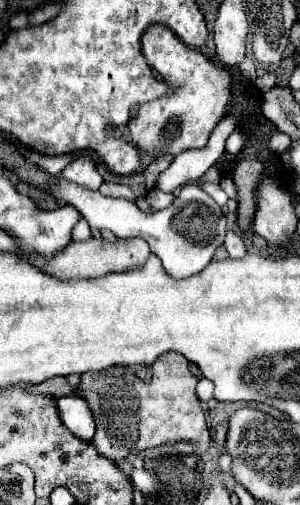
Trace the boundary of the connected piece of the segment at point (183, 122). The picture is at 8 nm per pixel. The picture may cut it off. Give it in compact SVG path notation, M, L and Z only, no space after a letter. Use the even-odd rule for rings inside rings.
M151 25L143 39L143 53L147 63L173 87L177 95L163 97L141 105L137 117L129 121L129 133L133 143L153 159L177 157L187 149L201 149L207 145L213 129L227 115L231 105L231 75L227 69L211 63L203 53L183 45L167 27ZM169 125L177 125L177 133L169 133Z

